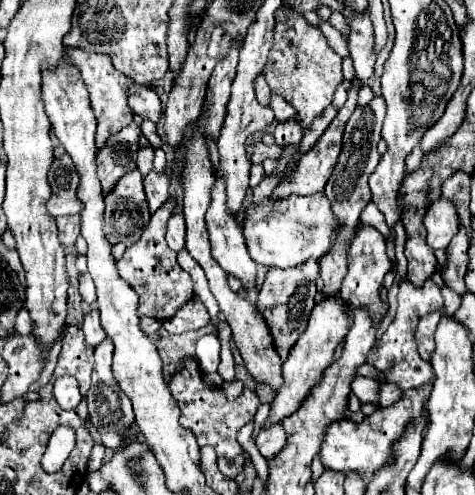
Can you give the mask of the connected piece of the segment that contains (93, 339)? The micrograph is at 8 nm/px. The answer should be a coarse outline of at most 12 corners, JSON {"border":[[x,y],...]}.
{"border":[[96,307],[84,315],[86,343],[96,347],[106,333]]}

